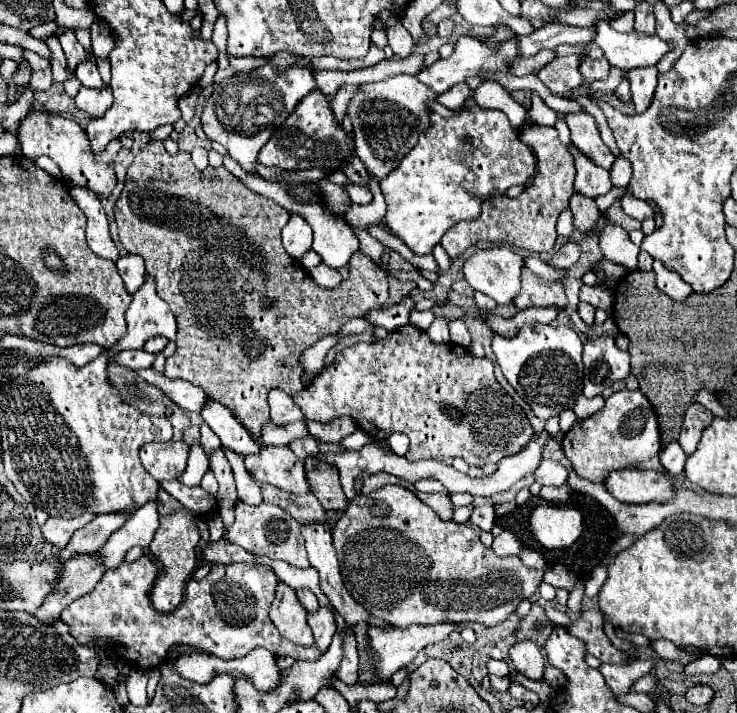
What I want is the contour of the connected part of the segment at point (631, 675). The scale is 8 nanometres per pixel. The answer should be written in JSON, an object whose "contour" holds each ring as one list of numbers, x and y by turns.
{"contour":[[634,660,634,662,630,662,628,666,626,666,626,664,622,664,622,666,602,664,602,666,600,666,600,672,602,672,602,676,604,676,613,694,622,696,622,694,630,694,630,692,632,692,632,690,630,690,632,684,634,684,640,676,648,674,650,668,652,668,650,662,638,662,638,660]]}

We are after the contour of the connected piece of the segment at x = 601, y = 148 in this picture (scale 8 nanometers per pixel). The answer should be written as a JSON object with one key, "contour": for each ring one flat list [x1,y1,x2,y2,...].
{"contour":[[580,110,574,114,566,114,564,120,572,132,572,142,578,146,578,150,584,152,594,164,610,170,610,166,614,162,614,154,602,142,594,116,588,114,586,110]]}

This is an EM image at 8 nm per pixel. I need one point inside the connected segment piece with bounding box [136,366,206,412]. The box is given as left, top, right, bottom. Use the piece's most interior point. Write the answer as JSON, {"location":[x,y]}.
{"location":[186,395]}

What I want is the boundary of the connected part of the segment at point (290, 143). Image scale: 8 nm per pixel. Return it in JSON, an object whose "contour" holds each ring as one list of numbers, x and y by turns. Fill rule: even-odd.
{"contour":[[312,90,298,102,294,112,280,126,280,130,272,134,270,142,266,142,266,146,262,148,258,160,264,166,278,166,284,170,308,170,308,168,342,170,342,166,348,164,352,156,356,156,354,138,342,128,342,124,336,122,328,96,322,94,320,90]]}

